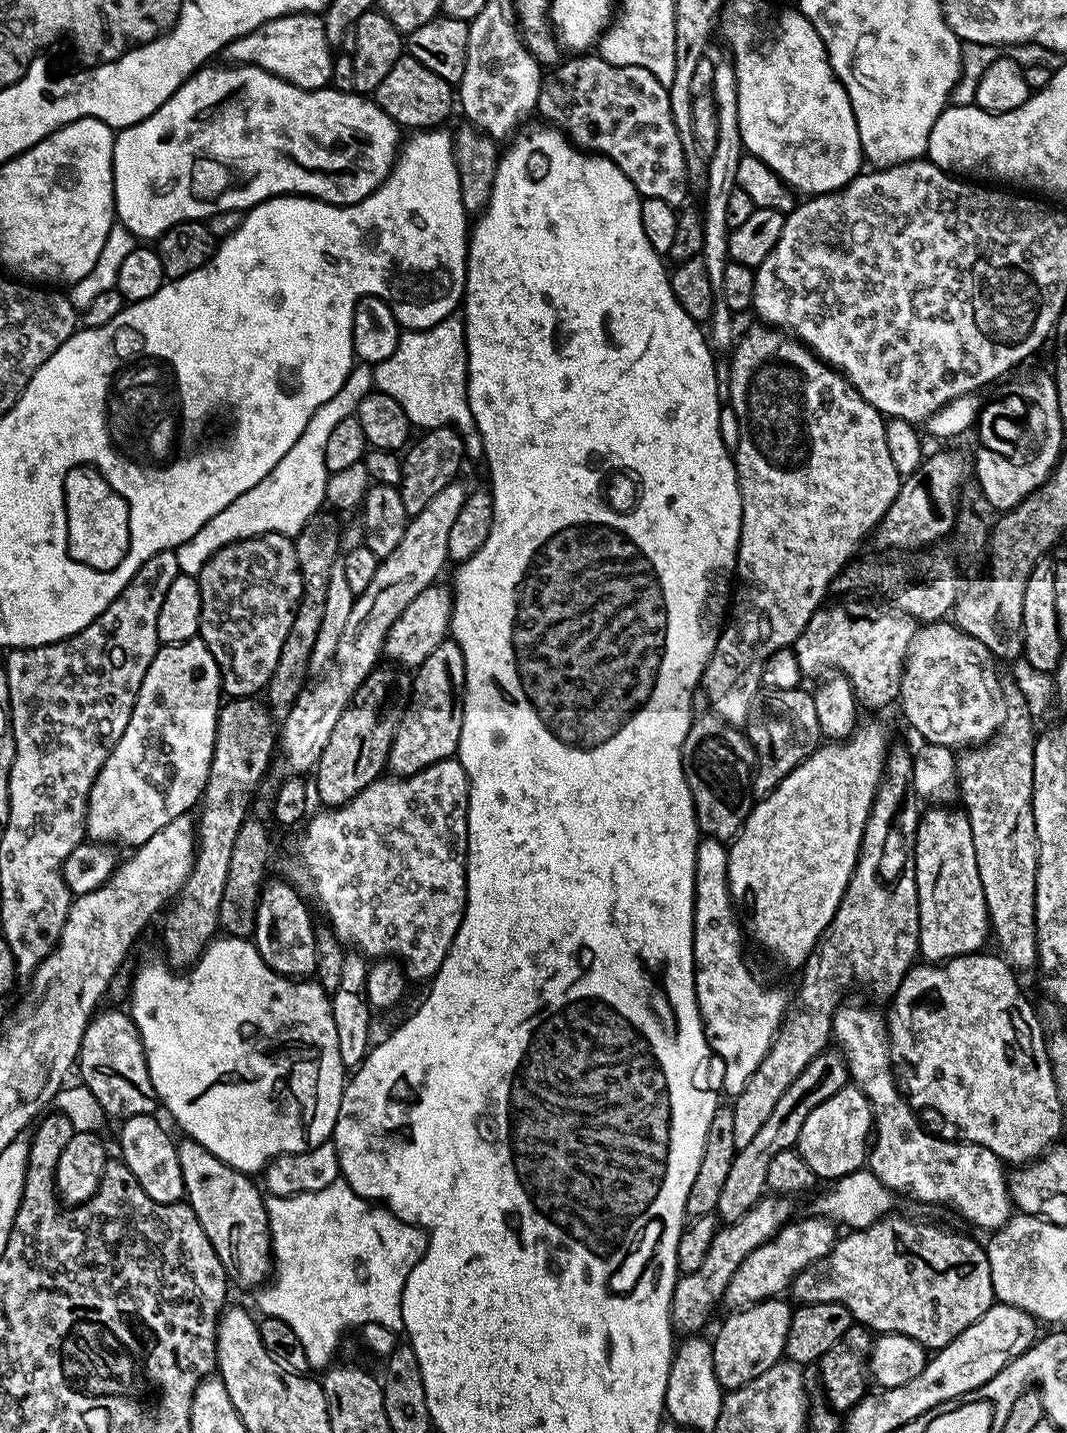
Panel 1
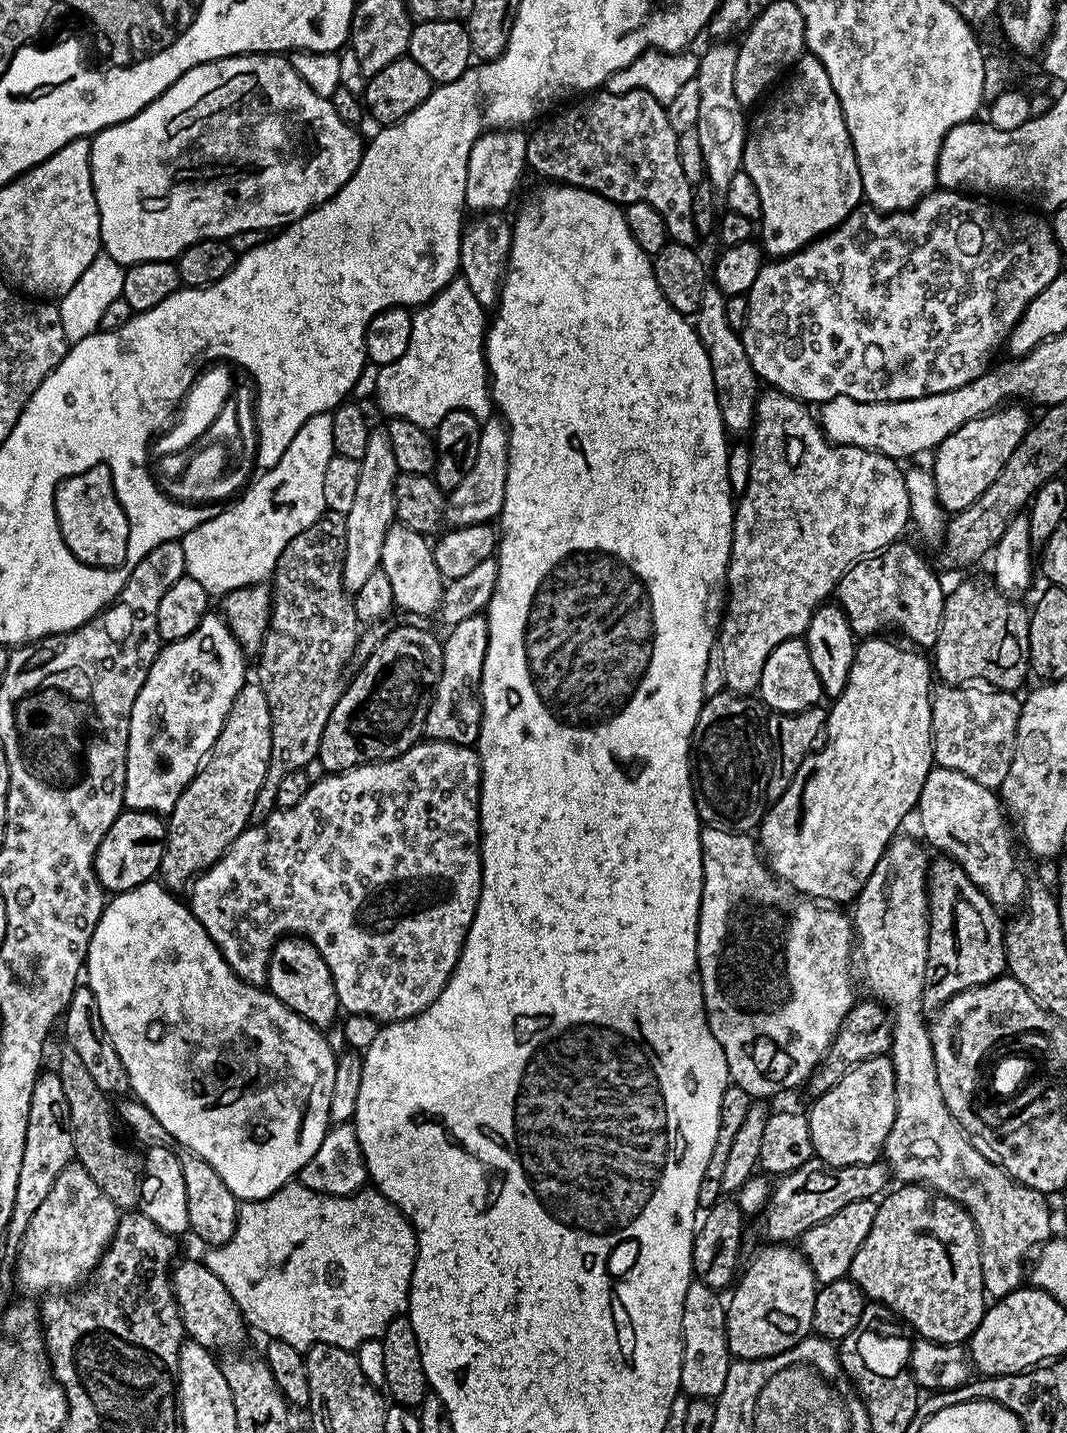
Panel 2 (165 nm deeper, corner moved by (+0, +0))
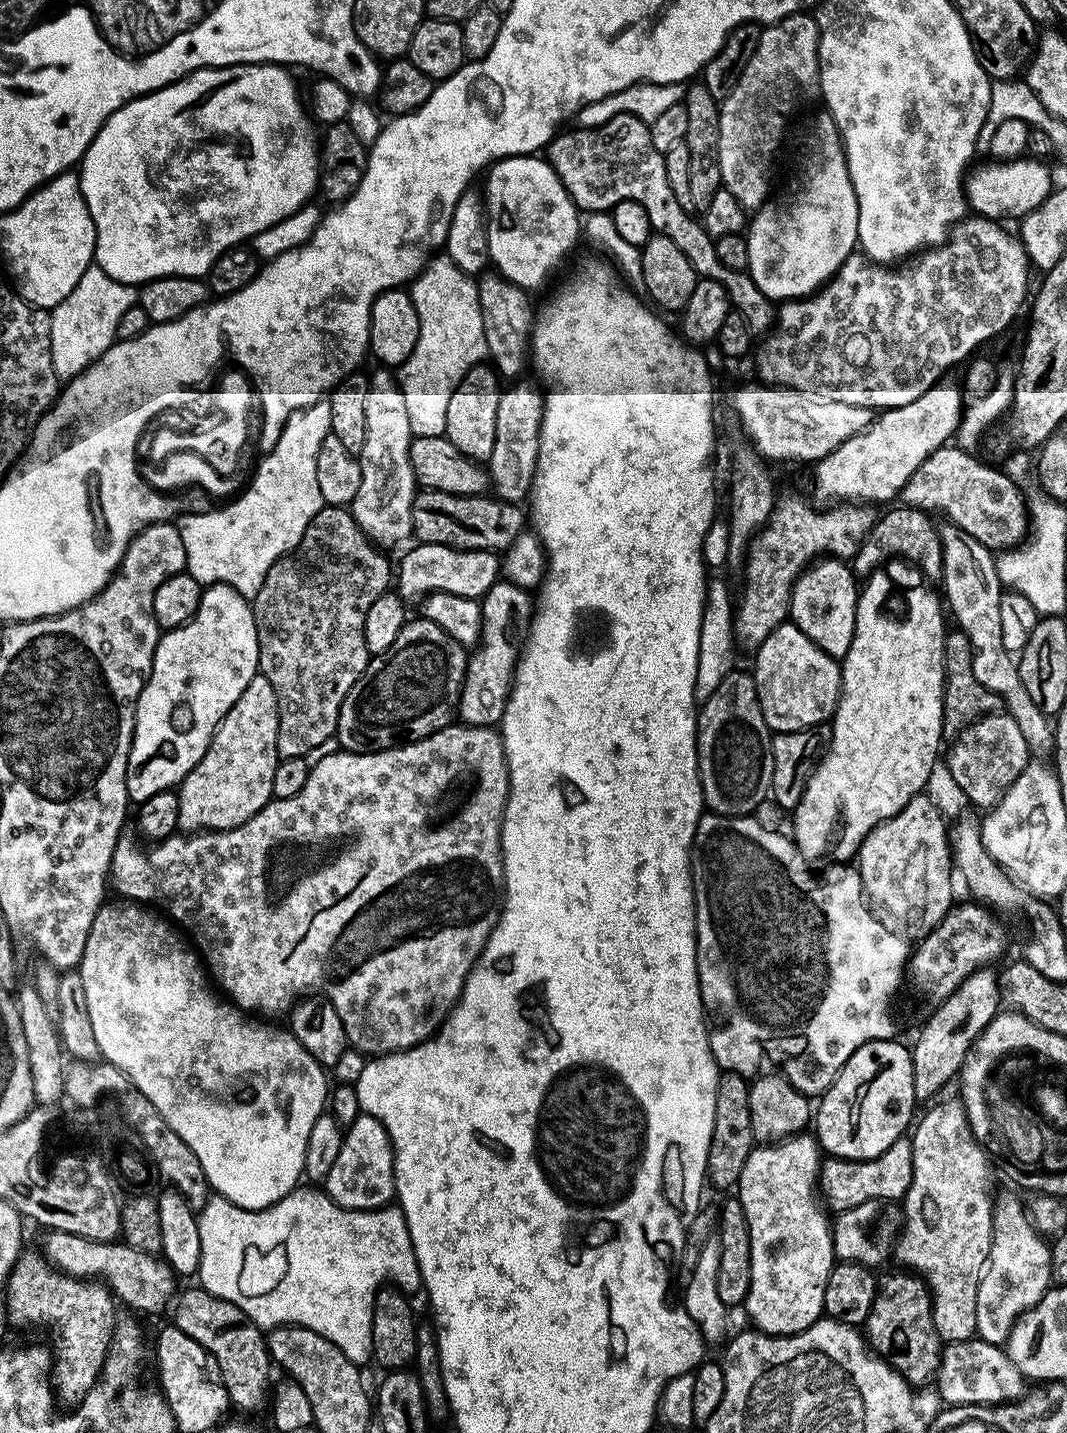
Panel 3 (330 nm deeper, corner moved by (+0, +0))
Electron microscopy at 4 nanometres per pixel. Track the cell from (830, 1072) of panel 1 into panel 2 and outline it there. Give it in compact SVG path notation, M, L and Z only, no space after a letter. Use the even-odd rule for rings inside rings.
M866 998L865 1001L853 1003L852 1008L846 1014L838 1034L832 1039L828 1053L820 1061L811 1076L806 1081L809 1097L815 1098L826 1094L833 1088L851 1068L858 1066L863 1060L872 1056L883 1056L892 1047L892 1017L883 1004Z

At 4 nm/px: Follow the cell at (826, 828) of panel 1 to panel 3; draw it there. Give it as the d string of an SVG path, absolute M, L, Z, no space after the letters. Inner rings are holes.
M877 570L871 575L867 577L868 585L861 587L859 589L860 597L858 598L858 606L856 607L856 625L854 626L854 638L850 642L850 650L847 652L847 654L844 655L844 659L842 661L842 667L840 670L840 700L836 703L836 713L833 714L831 721L830 721L830 739L828 742L828 751L825 752L823 760L820 761L819 764L817 764L816 769L812 772L811 776L808 777L808 784L804 788L804 793L802 794L802 798L799 800L799 802L796 803L796 807L794 811L791 813L792 816L792 832L791 835L794 837L796 841L796 848L801 852L801 854L804 856L805 860L809 862L815 862L815 860L832 860L828 862L848 862L851 860L848 860L857 855L860 851L860 847L862 846L864 840L866 837L869 836L871 832L874 831L880 825L882 822L886 822L887 820L890 820L894 818L896 815L898 815L899 812L901 812L902 809L907 806L908 803L910 803L915 796L921 795L921 793L924 792L924 787L926 786L926 782L930 778L930 770L932 767L937 764L938 757L936 756L940 752L940 740L942 741L942 737L944 736L944 638L946 635L946 627L944 628L944 616L946 620L946 612L945 609L942 607L942 600L939 595L936 596L932 592L927 592L924 588L916 588L913 590L912 593L908 596L908 609L904 612L904 620L895 620L892 616L887 616L886 613L884 613L884 607L888 604L888 599L892 596L892 580L890 577L887 576L886 573L884 573L884 570Z

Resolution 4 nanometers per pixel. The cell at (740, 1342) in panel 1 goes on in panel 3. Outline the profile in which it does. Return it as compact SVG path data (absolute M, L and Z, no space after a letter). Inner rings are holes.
M812 1134L789 1136L775 1144L753 1147L750 1158L746 1158L746 1166L742 1169L742 1178L738 1185L738 1199L742 1202L742 1210L746 1210L746 1222L750 1226L750 1290L744 1299L743 1311L748 1311L752 1319L751 1327L758 1332L765 1332L767 1336L793 1336L824 1316L824 1299L826 1298L826 1282L830 1278L832 1269L837 1263L834 1242L832 1241L832 1226L829 1213L818 1195L818 1181L822 1163L822 1149L819 1140Z

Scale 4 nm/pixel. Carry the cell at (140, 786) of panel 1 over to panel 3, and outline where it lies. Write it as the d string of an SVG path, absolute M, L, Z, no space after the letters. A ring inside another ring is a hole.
M225 584L207 585L200 593L198 610L181 628L167 629L154 650L154 662L136 703L136 725L126 766L126 790L132 802L154 798L154 794L175 789L206 754L212 735L222 718L238 702L250 678L258 674L258 630L249 597Z

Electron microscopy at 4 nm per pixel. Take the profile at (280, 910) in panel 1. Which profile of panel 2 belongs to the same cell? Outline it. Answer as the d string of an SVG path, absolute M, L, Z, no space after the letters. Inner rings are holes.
M281 937L279 943L272 948L265 983L272 996L321 1030L327 1029L339 1017L340 1000L337 998L329 964L305 937Z

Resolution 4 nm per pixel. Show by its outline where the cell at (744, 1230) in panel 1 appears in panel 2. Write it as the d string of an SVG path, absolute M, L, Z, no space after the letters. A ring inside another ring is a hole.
M819 1158L810 1159L806 1162L806 1166L802 1166L797 1172L781 1176L775 1181L768 1202L762 1209L762 1217L764 1216L765 1222L768 1223L769 1237L767 1239L772 1242L799 1241L800 1235L806 1230L810 1230L810 1226L818 1226L818 1222L830 1218L830 1214L838 1214L838 1210L842 1210L842 1206L850 1206L850 1202L858 1202L859 1200L876 1200L889 1187L889 1185L887 1186L888 1180L890 1181L888 1165L883 1162L834 1166L833 1164L825 1164Z

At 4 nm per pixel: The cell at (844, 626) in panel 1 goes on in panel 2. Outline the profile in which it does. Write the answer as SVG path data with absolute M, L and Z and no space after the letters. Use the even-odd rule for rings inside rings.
M897 542L888 545L874 556L865 556L836 583L835 603L846 614L853 633L860 638L872 638L884 634L887 628L897 628L920 650L936 647L938 630L942 626L946 588L928 569L926 561L912 544Z

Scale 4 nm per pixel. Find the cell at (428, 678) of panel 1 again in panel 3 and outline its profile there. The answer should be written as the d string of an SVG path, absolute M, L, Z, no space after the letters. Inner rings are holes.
M501 578L494 586L490 586L490 590L482 598L480 609L484 621L480 642L468 658L458 709L459 719L470 728L491 728L499 725L504 717L518 659L516 636L523 637L532 627L534 600L528 596L531 596L529 589L519 588L518 585Z

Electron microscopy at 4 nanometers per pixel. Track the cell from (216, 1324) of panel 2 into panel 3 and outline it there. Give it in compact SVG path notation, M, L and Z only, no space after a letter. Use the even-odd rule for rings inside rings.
M49 1231L47 1235L42 1249L43 1255L53 1268L63 1272L65 1276L102 1278L113 1297L121 1305L129 1304L130 1307L137 1308L137 1310L132 1309L137 1313L160 1312L163 1308L165 1311L171 1305L173 1295L178 1288L176 1285L178 1280L167 1260L159 1255L132 1249L123 1242L87 1240L69 1232Z

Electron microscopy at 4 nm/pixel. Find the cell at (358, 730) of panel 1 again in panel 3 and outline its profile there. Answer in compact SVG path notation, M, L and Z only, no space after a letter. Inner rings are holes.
M423 618L409 619L394 644L384 653L369 659L366 670L358 682L354 682L350 694L346 694L338 714L335 743L340 743L337 745L346 752L380 752L383 748L424 740L438 730L449 727L460 707L460 691L468 669L468 658L465 645L450 638L442 626Z

